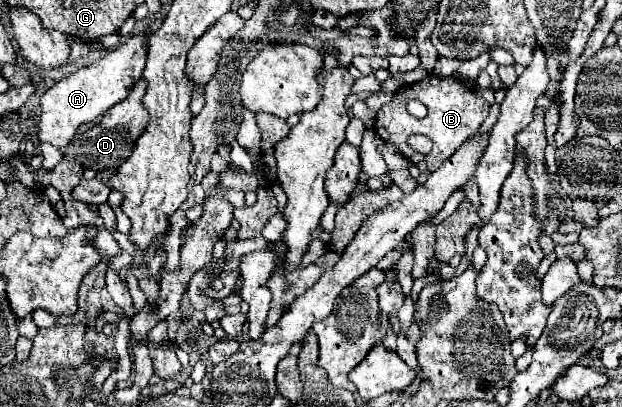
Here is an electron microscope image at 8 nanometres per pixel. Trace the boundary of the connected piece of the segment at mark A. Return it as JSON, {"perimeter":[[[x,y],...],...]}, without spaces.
{"perimeter":[[[137,34],[131,36],[121,48],[115,52],[107,52],[95,64],[77,70],[75,74],[59,80],[41,96],[41,114],[37,124],[37,140],[49,142],[57,148],[63,148],[71,142],[79,126],[91,124],[99,120],[113,104],[123,100],[133,84],[143,76],[145,60],[147,60],[147,36]]]}

